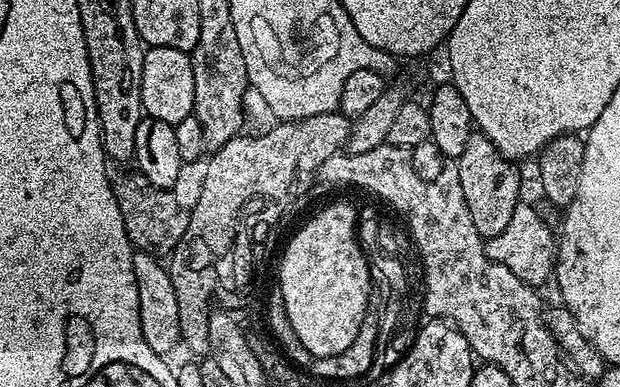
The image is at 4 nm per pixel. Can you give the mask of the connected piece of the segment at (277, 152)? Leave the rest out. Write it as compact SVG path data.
M323 113L310 115L301 121L280 121L273 129L260 133L257 137L237 135L229 139L220 149L215 150L207 158L208 166L204 169L204 178L200 181L200 194L196 197L196 206L191 206L188 214L188 226L170 254L166 268L172 277L174 294L178 301L178 323L180 324L180 341L192 353L207 354L210 350L208 338L208 314L212 301L212 292L216 289L216 260L219 257L227 258L231 254L233 245L238 236L237 226L241 223L244 205L261 193L275 194L279 197L288 197L292 203L298 202L300 196L317 180L322 163L330 159L335 153L341 152L348 144L348 136L352 130L352 121L343 113Z

